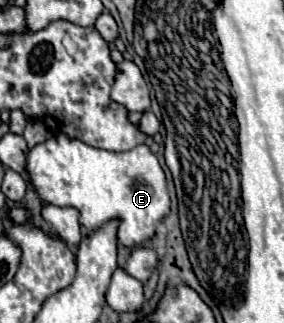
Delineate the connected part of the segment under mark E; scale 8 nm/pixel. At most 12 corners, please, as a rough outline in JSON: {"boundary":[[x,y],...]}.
{"boundary":[[60,134],[28,152],[36,192],[118,244],[170,214],[146,144],[108,152]]}

